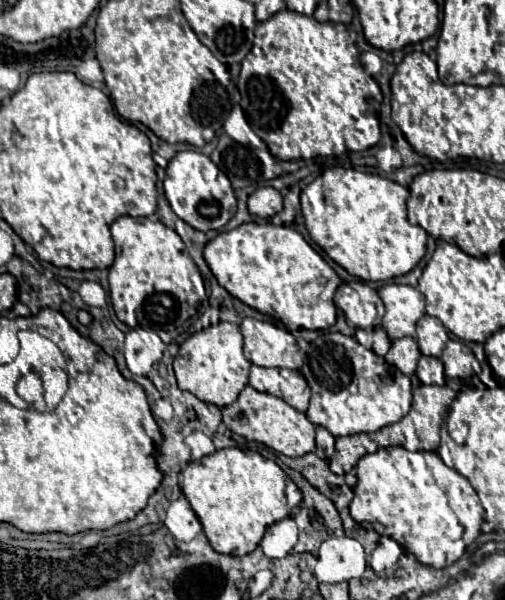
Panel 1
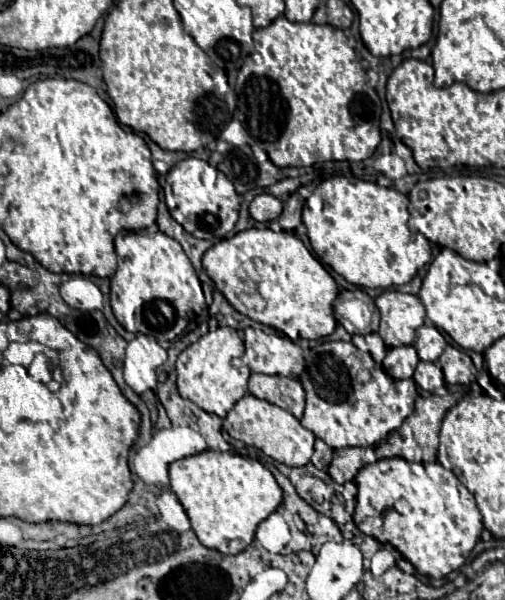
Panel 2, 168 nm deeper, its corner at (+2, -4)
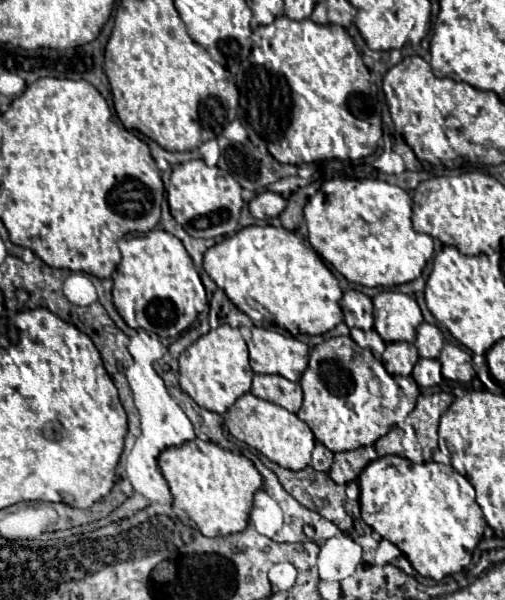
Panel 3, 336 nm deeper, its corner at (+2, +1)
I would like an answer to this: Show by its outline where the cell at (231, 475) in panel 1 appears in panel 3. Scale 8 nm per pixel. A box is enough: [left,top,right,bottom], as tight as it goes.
[157,438,263,536]

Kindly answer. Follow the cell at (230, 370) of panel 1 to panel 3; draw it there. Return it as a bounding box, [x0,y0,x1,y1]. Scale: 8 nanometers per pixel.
[179,324,253,414]

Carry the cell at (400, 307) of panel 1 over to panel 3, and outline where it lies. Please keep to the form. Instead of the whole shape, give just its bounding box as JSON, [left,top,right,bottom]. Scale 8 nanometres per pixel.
[373,290,423,342]

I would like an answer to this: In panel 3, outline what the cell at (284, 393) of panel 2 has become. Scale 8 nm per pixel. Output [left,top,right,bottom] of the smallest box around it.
[251,374,303,412]

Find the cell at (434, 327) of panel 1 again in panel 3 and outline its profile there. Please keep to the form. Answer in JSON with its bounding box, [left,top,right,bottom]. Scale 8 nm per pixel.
[415,322,443,358]

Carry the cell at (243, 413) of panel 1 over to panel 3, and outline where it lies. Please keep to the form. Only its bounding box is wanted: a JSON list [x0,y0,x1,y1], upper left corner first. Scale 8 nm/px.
[223,392,315,472]

